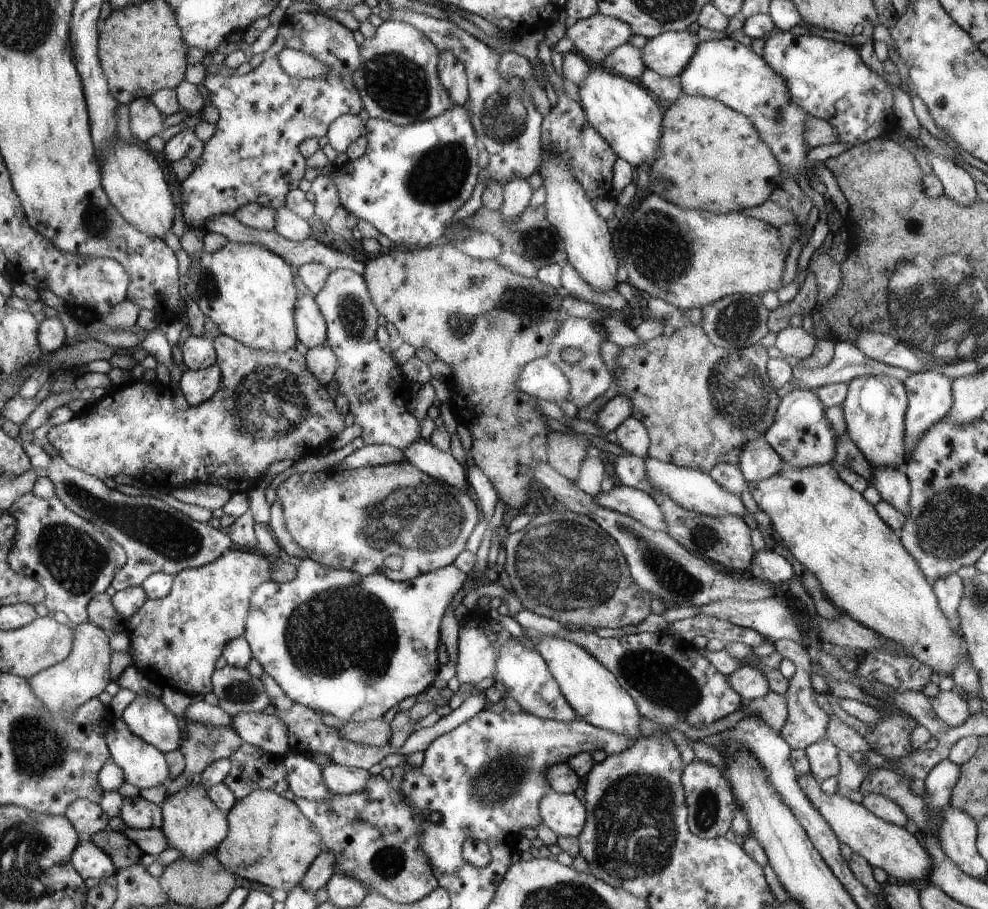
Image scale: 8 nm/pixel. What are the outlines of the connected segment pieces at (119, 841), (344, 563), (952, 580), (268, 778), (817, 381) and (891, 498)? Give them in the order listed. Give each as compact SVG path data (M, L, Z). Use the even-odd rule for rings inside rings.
M102 831L92 836L92 841L110 856L117 870L138 863L143 855L136 843L122 832Z
M408 462L396 463L395 465L380 465L377 467L356 467L353 469L332 469L318 472L302 472L302 474L294 473L283 483L277 487L277 498L283 503L285 524L290 536L306 551L309 558L329 566L333 569L346 569L347 571L357 572L362 576L384 575L393 581L407 581L416 579L424 573L444 568L446 565L452 565L464 550L468 536L474 532L476 524L480 522L478 516L478 506L472 502L472 498L468 494L460 494L460 491L454 486L450 486L445 482L436 480L423 473L421 469L416 468Z
M957 573L949 574L948 576L936 579L932 588L939 600L940 608L944 614L951 620L955 633L960 633L957 604L960 602L963 593L963 582Z
M243 742L229 756L231 769L223 783L233 789L238 799L256 789L278 792L279 795L289 794L290 785L283 758Z
M840 341L835 344L835 355L831 363L825 367L797 368L793 367L791 383L795 388L823 387L832 383L849 383L862 375L886 375L905 381L911 372L908 369L895 367L868 358L850 341Z
M875 468L873 470L873 484L878 490L882 501L888 502L905 517L909 513L909 500L911 497L911 486L908 477L902 469Z

